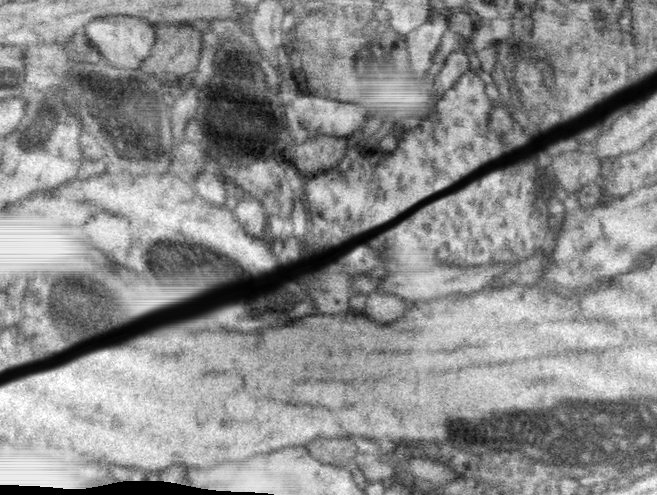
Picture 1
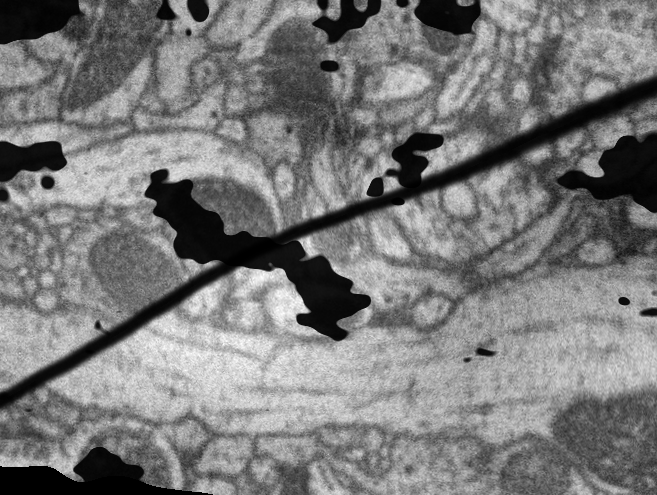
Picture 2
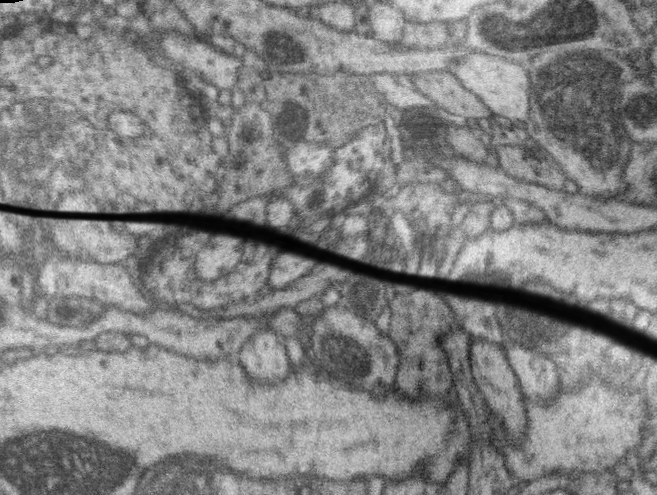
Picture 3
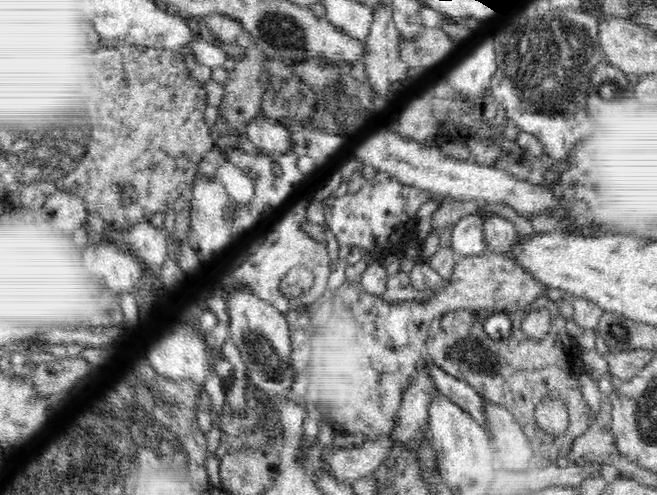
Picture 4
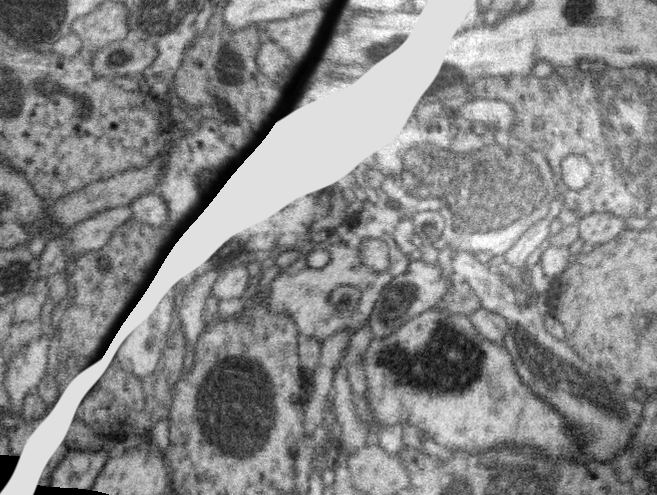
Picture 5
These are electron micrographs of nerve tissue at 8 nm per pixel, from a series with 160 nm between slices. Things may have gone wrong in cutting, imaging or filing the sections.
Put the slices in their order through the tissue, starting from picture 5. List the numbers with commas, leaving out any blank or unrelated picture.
5, 4, 3, 2, 1

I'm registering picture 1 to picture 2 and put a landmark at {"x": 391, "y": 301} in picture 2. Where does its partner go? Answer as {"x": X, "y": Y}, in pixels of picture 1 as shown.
{"x": 347, "y": 298}

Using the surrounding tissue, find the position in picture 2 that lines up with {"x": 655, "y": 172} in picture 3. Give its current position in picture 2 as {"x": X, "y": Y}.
{"x": 54, "y": 83}

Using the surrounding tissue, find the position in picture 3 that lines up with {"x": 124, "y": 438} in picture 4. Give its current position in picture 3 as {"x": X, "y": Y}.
{"x": 220, "y": 482}

